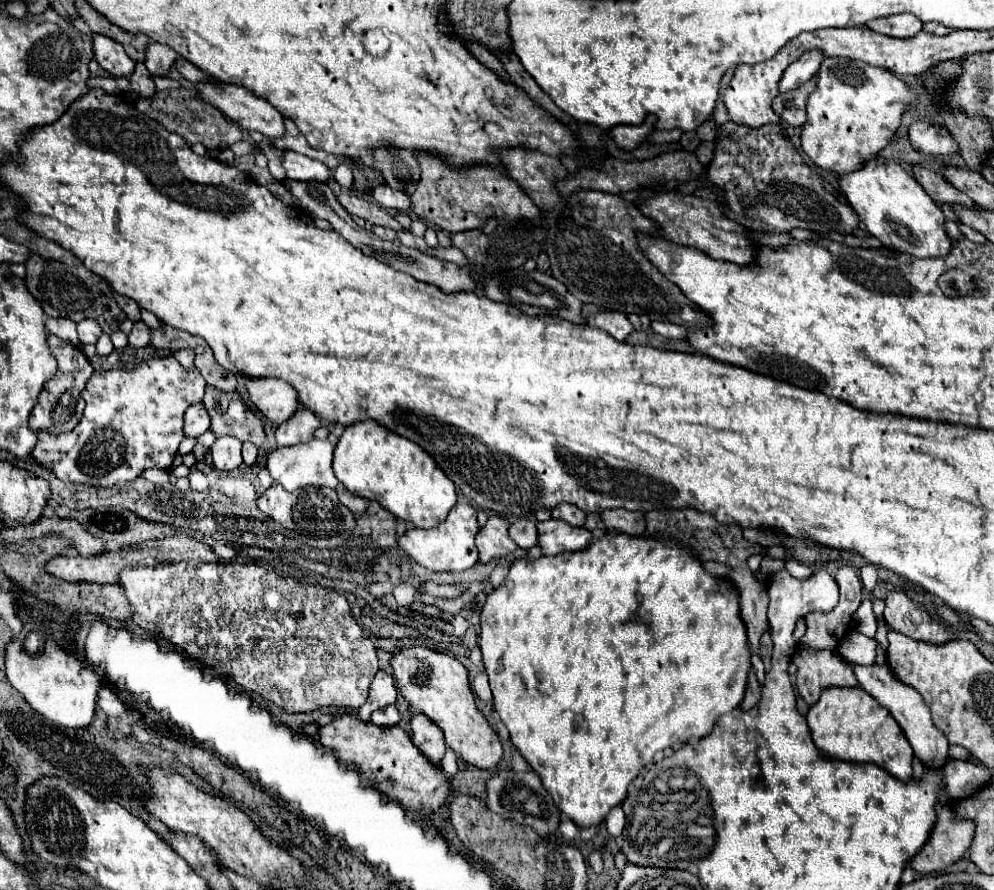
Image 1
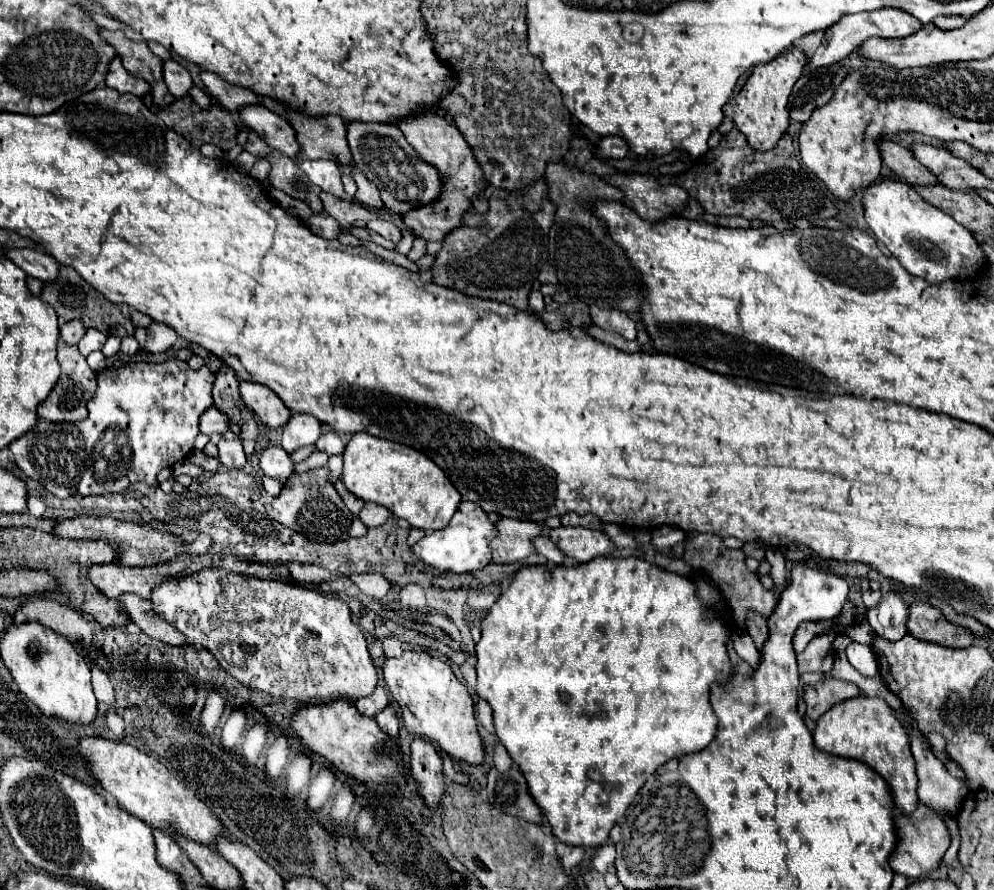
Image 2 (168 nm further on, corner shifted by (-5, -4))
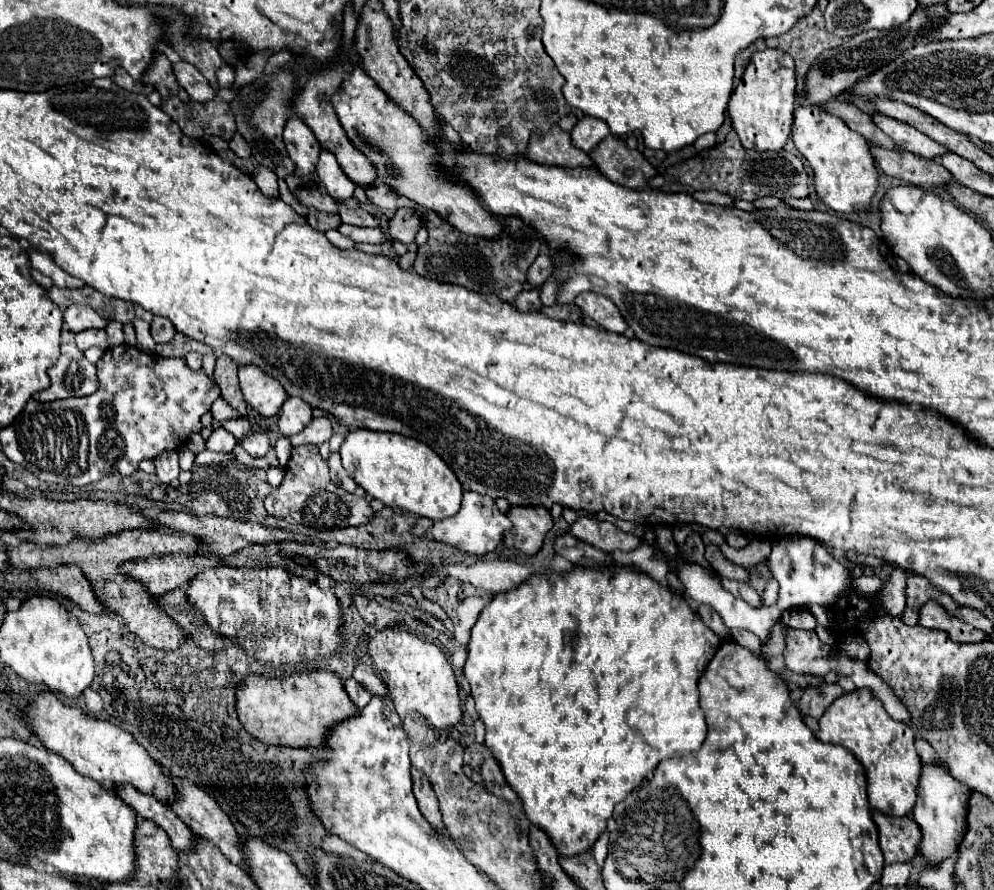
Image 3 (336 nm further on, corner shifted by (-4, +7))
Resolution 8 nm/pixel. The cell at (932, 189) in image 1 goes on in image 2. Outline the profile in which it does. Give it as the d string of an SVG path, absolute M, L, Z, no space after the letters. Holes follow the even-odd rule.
M881 141L879 149L883 161L899 175L899 179L907 181L909 185L921 185L921 187L939 185L935 175L927 167L923 167L905 147L891 141Z

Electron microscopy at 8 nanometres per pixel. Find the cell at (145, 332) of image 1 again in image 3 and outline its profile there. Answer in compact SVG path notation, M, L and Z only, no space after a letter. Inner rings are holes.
M156 316L152 322L152 328L150 328L150 334L152 334L154 342L170 342L176 334L176 328L168 318Z

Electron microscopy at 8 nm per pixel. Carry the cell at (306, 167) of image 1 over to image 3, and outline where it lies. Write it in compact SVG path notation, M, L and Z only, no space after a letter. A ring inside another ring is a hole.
M326 150L320 152L316 174L334 200L352 198L356 186L354 182L350 182L350 178L346 178L346 174L342 174L342 168L338 166L338 162L334 162L334 154L326 154Z

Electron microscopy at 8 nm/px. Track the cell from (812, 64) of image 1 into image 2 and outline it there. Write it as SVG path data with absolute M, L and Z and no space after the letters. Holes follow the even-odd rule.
M877 9L875 13L855 13L851 17L843 17L843 21L839 21L839 25L827 29L819 49L809 59L809 69L819 69L819 67L827 67L827 65L835 65L835 63L843 61L851 51L855 51L859 47L859 43L863 43L863 39L909 37L909 35L917 33L919 29L921 29L921 23L915 17L911 17L909 13L903 13L901 9Z

